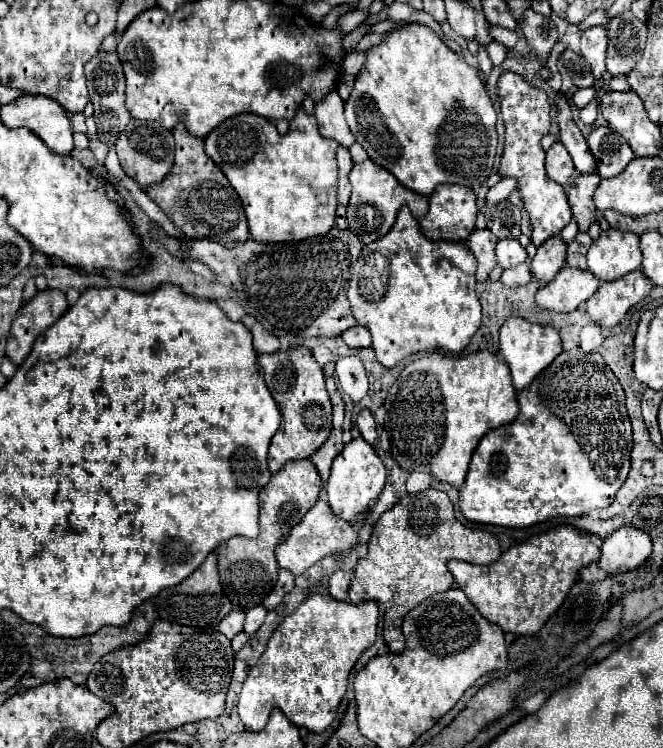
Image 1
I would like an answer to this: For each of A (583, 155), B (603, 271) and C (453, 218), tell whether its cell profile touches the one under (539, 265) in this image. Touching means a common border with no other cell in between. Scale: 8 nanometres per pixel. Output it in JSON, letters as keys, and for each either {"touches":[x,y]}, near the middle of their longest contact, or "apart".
{"A":"apart","B":"apart","C":"apart"}

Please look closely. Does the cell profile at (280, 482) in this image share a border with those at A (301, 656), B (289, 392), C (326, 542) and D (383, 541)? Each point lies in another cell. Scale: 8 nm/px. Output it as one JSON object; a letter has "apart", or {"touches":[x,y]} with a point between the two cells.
{"A":"apart","B":{"touches":[288,462]},"C":{"touches":[290,531]},"D":"apart"}

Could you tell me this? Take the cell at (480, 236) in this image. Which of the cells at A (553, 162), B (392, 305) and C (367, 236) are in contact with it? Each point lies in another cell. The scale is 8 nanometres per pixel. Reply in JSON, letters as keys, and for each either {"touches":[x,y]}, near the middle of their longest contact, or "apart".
{"A":"apart","B":{"touches":[475,262]},"C":"apart"}

